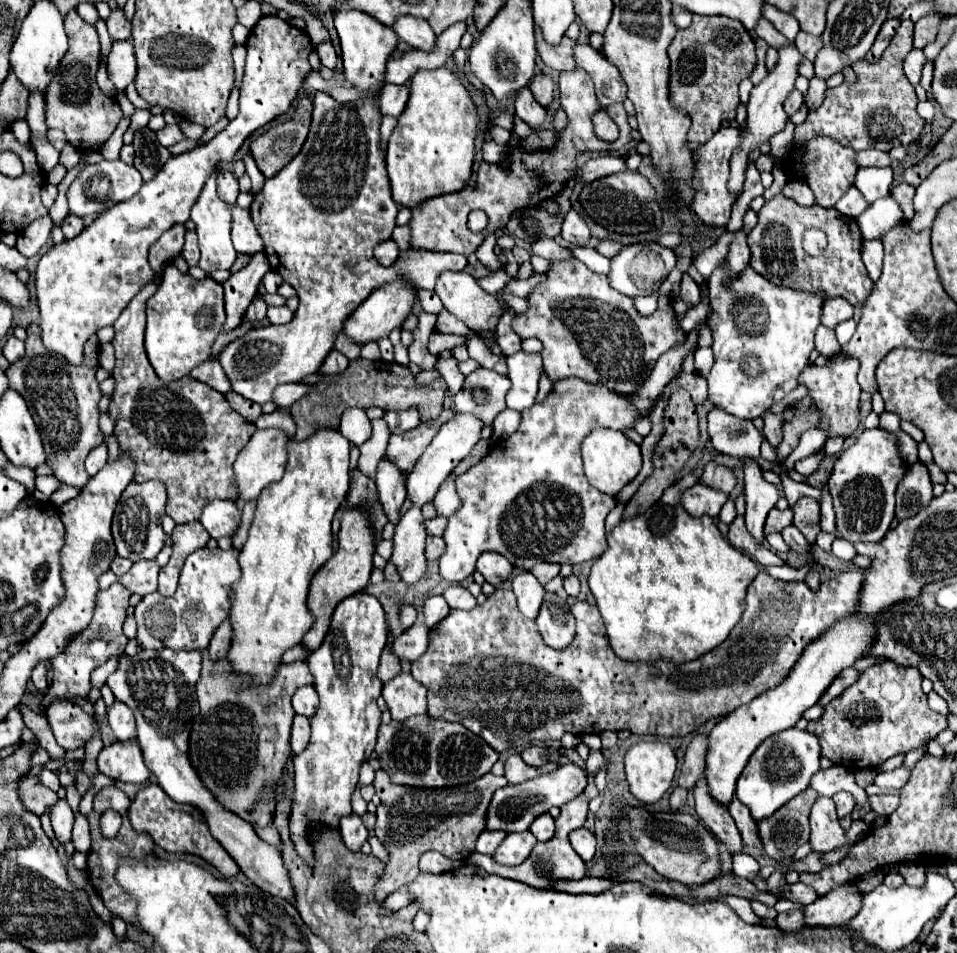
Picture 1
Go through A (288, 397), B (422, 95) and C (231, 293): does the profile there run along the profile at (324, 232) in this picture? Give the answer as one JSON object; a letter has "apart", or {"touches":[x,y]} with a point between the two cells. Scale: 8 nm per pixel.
{"A":{"touches":[282,384]},"B":{"touches":[389,179]},"C":{"touches":[267,260]}}

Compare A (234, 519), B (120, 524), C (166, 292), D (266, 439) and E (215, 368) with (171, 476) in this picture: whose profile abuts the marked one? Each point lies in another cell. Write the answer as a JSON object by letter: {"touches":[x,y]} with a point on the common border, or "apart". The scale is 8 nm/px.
{"A":{"touches":[214,500]},"B":{"touches":[163,484]},"C":{"touches":[144,342]},"D":{"touches":[235,461]},"E":{"touches":[206,384]}}

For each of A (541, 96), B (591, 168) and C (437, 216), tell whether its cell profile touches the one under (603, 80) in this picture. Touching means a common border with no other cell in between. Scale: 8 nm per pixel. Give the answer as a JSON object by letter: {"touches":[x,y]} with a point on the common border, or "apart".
{"A":"apart","B":"apart","C":{"touches":[594,89]}}

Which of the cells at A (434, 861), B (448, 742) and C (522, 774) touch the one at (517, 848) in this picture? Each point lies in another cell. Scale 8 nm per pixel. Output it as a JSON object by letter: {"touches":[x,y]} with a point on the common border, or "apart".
{"A":"apart","B":"apart","C":"apart"}

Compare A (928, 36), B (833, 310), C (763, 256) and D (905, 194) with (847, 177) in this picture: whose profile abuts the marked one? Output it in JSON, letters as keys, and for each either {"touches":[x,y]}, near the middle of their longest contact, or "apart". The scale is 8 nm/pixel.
{"A":"apart","B":"apart","C":{"touches":[824,206]},"D":"apart"}

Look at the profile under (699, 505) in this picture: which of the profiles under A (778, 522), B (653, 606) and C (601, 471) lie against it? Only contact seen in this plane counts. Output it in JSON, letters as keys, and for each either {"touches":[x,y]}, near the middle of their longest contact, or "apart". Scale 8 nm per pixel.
{"A":"apart","B":{"touches":[686,510]},"C":"apart"}

